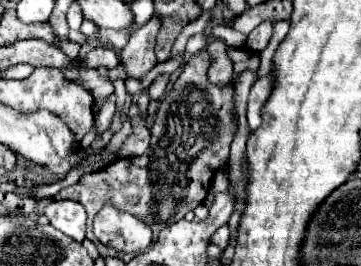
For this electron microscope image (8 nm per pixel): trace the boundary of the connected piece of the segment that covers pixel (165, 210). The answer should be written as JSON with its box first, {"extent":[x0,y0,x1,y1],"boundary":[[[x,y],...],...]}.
{"extent":[54,48,260,236],"boundary":[[[230,48],[228,56],[234,64],[234,74],[224,86],[216,86],[208,80],[206,72],[212,58],[206,50],[190,56],[158,106],[154,126],[150,128],[150,148],[142,156],[122,158],[104,170],[82,176],[84,182],[62,188],[54,198],[80,202],[88,212],[90,224],[100,208],[110,204],[150,224],[154,236],[166,224],[178,222],[200,206],[210,190],[214,174],[228,162],[230,142],[238,130],[234,116],[234,82],[244,70],[260,68],[260,54],[248,48]]]}

